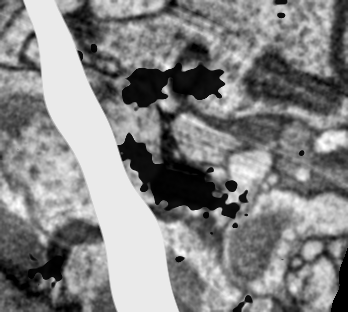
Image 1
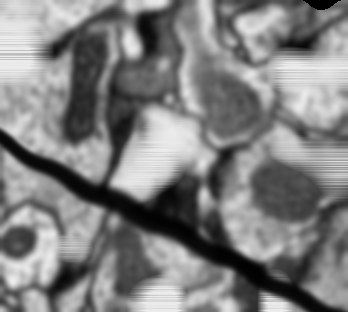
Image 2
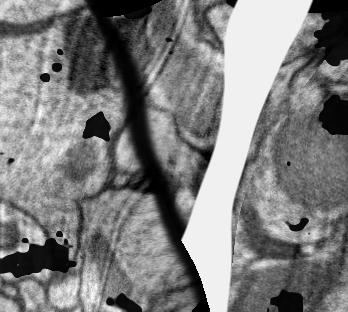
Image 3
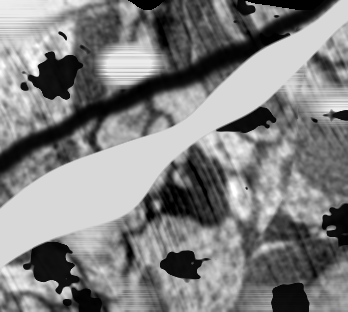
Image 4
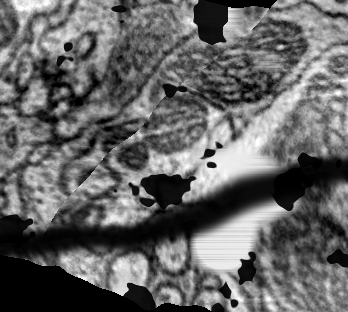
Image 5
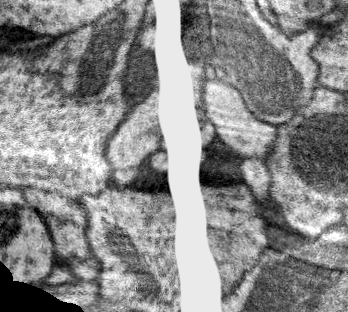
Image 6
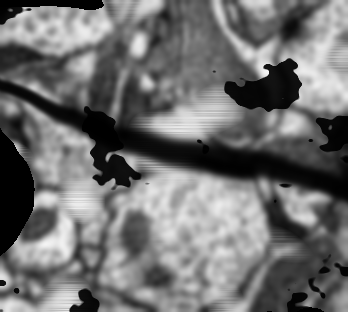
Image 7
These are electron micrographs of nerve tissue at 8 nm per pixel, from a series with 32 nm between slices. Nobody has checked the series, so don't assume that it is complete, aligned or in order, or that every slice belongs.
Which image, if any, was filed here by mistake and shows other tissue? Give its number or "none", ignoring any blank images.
5

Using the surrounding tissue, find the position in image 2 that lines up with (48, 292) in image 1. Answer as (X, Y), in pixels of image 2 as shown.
(302, 247)

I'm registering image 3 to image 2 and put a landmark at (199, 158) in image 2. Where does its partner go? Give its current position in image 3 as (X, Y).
(177, 156)

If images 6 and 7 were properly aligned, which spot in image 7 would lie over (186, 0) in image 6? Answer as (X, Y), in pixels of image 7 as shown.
(158, 12)

